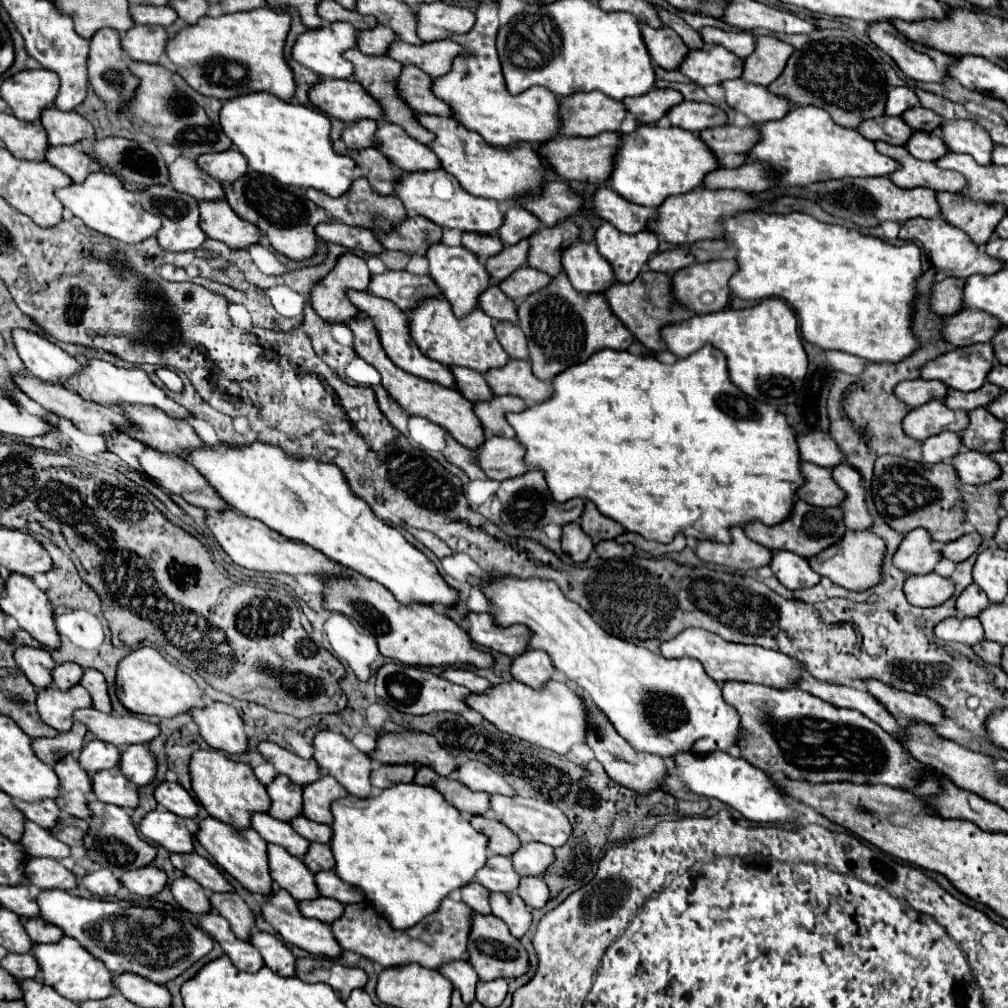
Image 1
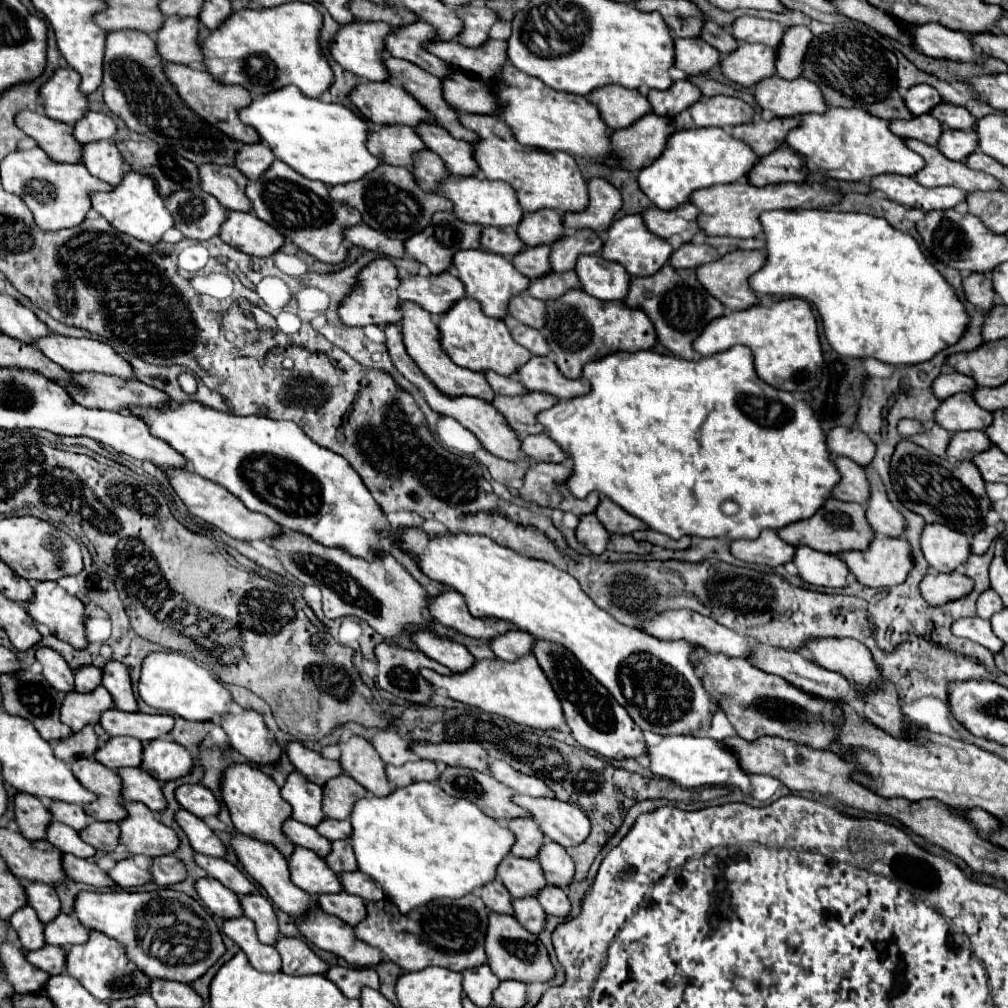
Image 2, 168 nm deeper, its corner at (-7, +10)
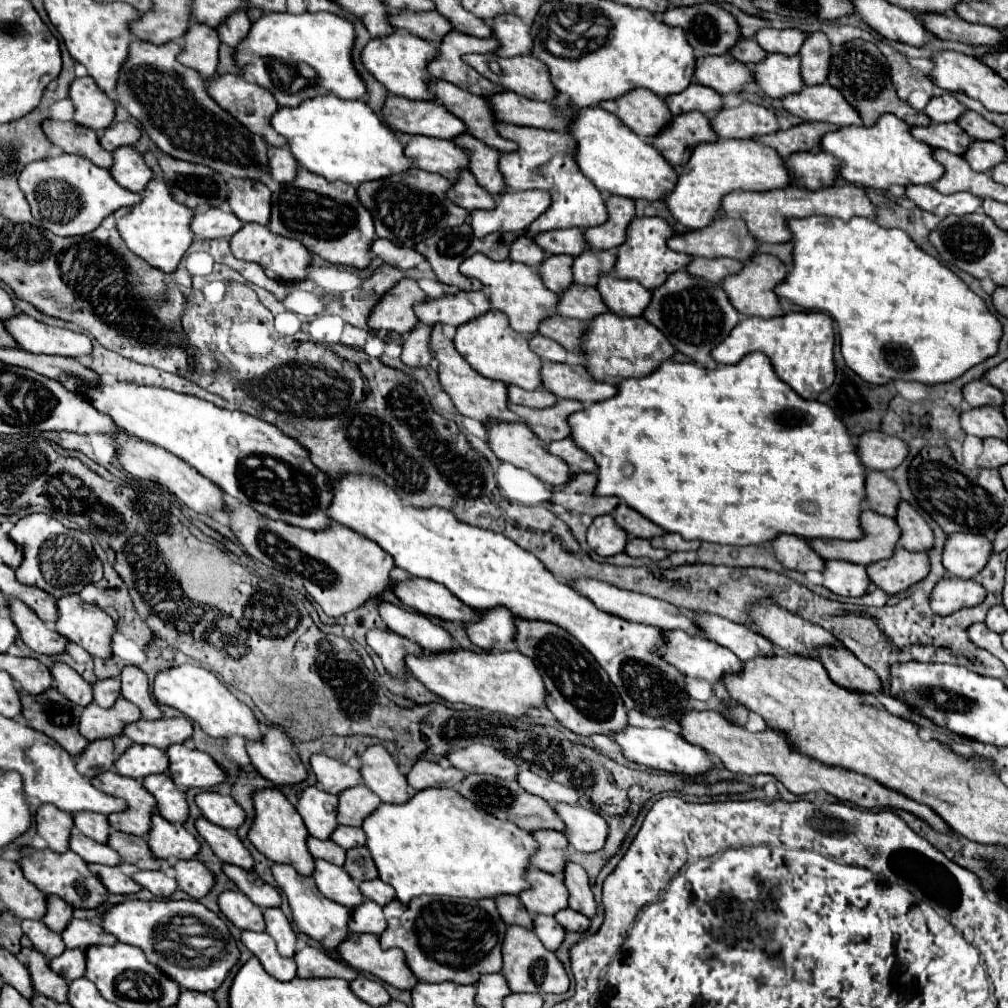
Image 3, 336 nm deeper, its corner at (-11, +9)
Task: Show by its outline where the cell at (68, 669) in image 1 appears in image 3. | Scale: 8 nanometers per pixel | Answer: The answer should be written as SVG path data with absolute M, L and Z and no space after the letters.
M99 679L93 685L93 703L99 707L111 707L119 697L119 679Z

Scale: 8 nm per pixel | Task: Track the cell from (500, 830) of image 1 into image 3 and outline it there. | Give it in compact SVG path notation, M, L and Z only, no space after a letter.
M539 829L539 831L533 831L531 835L535 835L539 843L539 851L531 855L531 865L547 873L563 873L565 859L561 851L567 847L565 835L553 829Z

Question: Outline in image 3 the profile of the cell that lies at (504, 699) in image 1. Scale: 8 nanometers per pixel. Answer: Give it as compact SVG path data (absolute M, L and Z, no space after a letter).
M517 649L513 651L451 651L451 653L427 653L421 657L405 657L407 669L435 695L449 703L465 703L487 711L505 713L511 717L523 717L529 709L541 709L547 703L543 679L531 659Z

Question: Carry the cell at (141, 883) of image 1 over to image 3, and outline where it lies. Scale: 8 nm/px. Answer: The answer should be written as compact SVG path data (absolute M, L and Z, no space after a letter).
M197 859L177 861L173 869L175 869L175 881L179 889L191 895L193 899L201 899L213 887L211 871Z

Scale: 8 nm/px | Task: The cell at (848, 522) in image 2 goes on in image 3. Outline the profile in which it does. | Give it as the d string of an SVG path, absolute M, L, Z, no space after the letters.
M861 511L863 537L857 541L839 539L807 539L811 549L823 559L841 559L849 563L869 565L891 557L891 551L899 539L899 527L891 517L879 515L875 511Z

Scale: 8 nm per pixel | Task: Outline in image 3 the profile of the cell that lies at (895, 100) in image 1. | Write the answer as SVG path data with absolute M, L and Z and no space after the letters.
M945 93L939 97L931 97L931 101L927 103L927 107L923 109L923 113L933 121L933 123L949 123L949 121L957 121L957 117L963 113L965 109L959 105L959 101Z

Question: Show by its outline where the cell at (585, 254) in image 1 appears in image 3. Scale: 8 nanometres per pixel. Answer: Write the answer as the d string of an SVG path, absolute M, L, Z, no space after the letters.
M603 273L599 277L597 291L607 309L617 315L641 315L651 299L651 291L639 287L639 283L631 279L615 279L611 273Z

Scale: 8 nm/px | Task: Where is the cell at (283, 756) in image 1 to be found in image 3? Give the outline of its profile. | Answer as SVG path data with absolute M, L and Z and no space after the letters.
M311 755L311 769L323 791L339 795L341 791L361 783L361 773L327 755Z

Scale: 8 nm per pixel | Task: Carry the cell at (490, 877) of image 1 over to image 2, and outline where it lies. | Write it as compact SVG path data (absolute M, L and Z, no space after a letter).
M509 854L499 864L499 880L511 892L513 898L537 896L547 886L543 868L535 858L525 860L525 858L515 858L513 854Z

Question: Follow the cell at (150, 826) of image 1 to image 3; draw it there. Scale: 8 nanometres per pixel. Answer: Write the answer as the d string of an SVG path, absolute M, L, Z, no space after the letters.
M203 817L195 821L195 827L197 827L197 833L209 843L211 851L223 863L239 865L243 869L253 867L253 857L249 855L249 851L243 847L243 843L239 841L239 837L233 831L227 831L227 829L215 825L215 823L209 823Z

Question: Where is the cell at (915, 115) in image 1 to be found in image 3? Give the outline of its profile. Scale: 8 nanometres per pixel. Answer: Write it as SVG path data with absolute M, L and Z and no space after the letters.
M969 109L957 119L957 125L963 127L963 131L967 131L967 135L971 135L973 139L999 141L999 139L1003 137L1003 131L1001 131L997 125L985 121L979 113L969 111Z

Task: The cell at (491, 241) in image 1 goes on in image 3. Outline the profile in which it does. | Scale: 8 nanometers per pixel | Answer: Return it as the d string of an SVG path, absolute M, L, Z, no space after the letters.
M517 237L509 247L509 259L525 265L539 265L545 259L545 251L531 237Z

